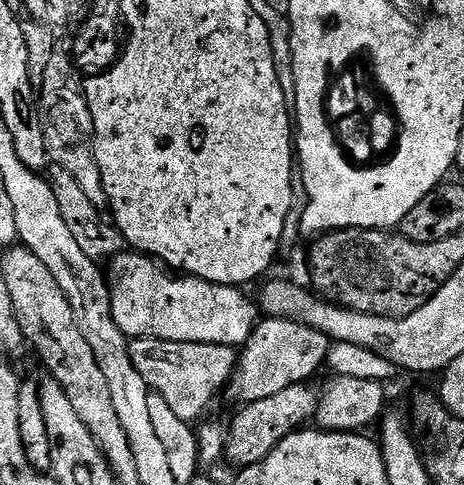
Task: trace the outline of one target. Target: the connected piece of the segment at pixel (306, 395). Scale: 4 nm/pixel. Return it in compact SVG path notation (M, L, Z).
M308 383L287 386L287 390L279 390L279 394L271 394L271 398L259 398L259 402L251 402L238 407L237 417L227 424L224 459L234 464L234 469L250 468L259 464L293 432L302 427L304 420L311 420L317 410L318 389L309 388Z

